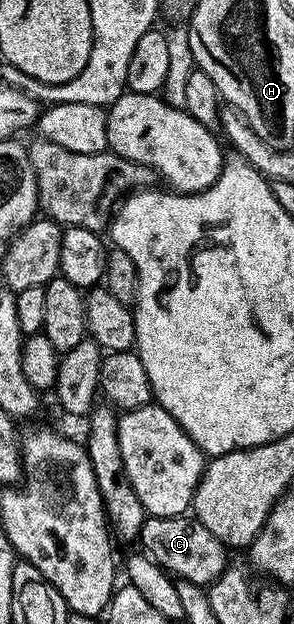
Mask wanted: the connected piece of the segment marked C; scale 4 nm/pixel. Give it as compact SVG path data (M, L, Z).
M190 515L148 516L139 532L138 543L143 544L142 551L160 564L164 572L172 577L188 580L200 586L209 586L229 567L228 549L201 522Z

